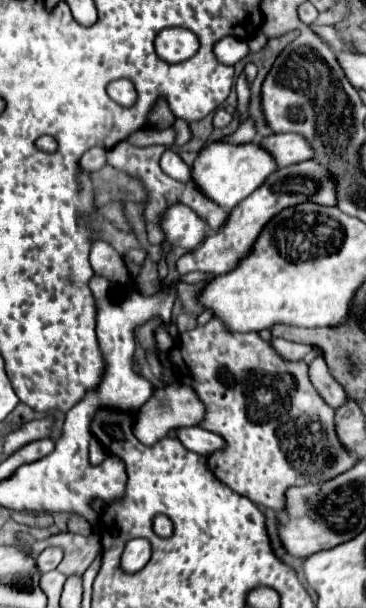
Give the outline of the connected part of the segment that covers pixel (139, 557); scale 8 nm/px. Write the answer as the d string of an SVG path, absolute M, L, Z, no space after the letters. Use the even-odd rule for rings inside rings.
M136 538L126 543L122 554L124 572L138 572L150 560L150 542L146 538Z

